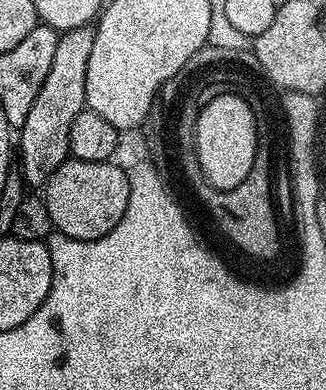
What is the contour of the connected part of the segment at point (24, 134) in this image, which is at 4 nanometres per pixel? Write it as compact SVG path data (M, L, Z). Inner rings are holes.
M91 26L70 29L60 35L54 62L26 121L18 129L18 170L27 186L32 189L43 188L50 176L69 158L70 125L74 117L85 110L86 69L90 65L90 49L94 49L94 31Z

